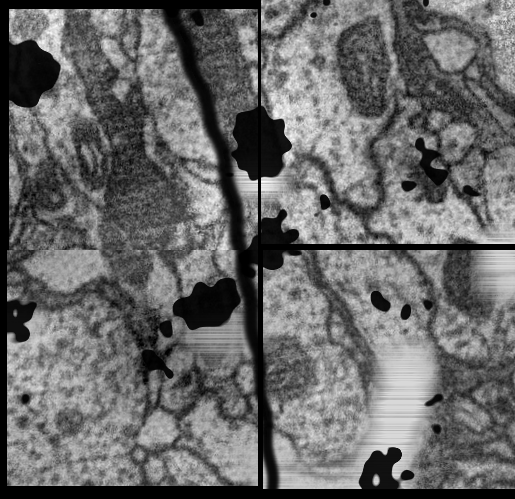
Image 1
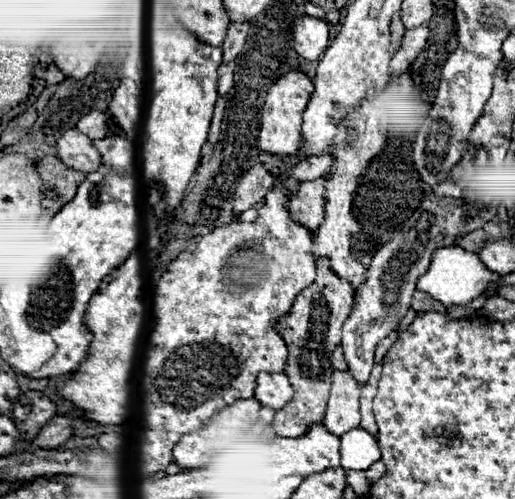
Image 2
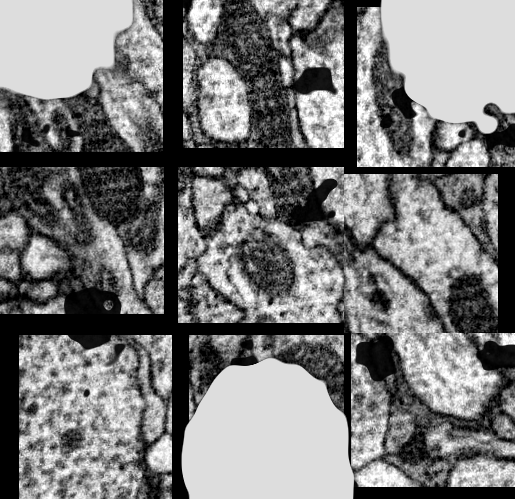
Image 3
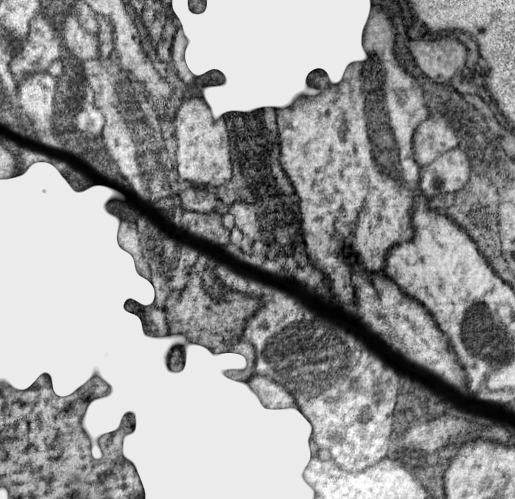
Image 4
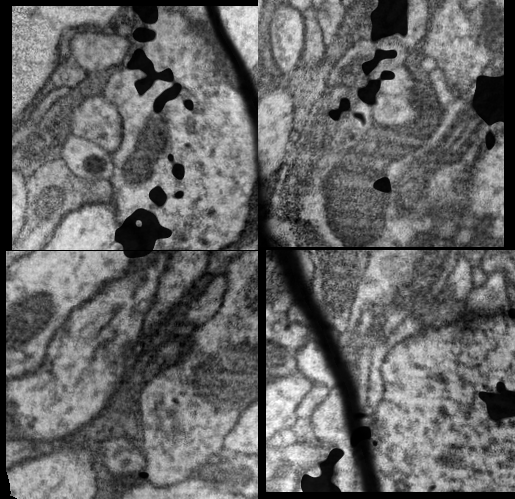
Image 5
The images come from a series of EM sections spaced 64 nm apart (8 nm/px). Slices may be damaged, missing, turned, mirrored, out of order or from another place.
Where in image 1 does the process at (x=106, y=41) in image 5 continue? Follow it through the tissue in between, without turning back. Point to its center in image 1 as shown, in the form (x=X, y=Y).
(x=454, y=50)

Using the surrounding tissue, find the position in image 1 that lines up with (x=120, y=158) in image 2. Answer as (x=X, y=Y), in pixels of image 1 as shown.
(x=409, y=153)

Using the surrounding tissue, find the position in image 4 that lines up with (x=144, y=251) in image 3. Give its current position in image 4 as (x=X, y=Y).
(x=164, y=249)

